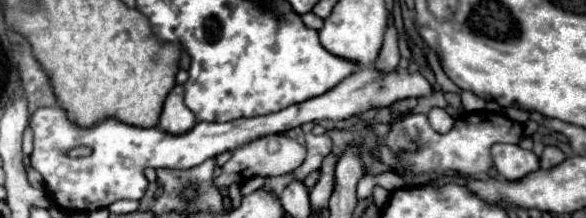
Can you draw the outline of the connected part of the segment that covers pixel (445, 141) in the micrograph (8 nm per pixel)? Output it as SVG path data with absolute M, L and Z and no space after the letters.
M481 110L457 118L455 126L447 134L433 132L425 114L409 114L397 124L393 124L385 142L399 156L401 166L409 168L411 172L459 172L459 174L479 176L493 166L489 160L491 154L489 150L493 144L497 142L519 144L521 138L523 138L523 124L507 118L505 114Z

